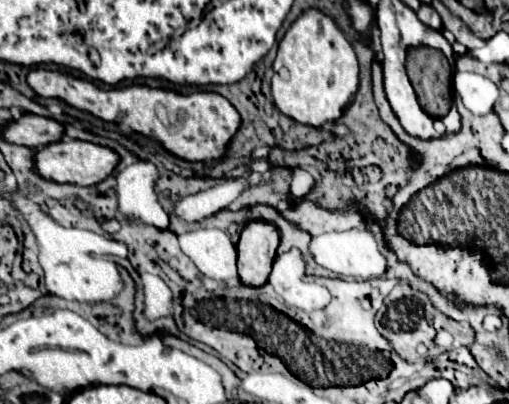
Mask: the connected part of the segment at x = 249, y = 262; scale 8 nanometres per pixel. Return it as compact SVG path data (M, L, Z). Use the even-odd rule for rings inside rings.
M257 219L243 227L237 243L237 267L245 285L259 287L267 283L279 239L279 229L269 221Z

